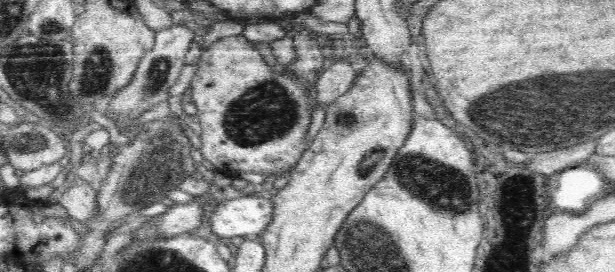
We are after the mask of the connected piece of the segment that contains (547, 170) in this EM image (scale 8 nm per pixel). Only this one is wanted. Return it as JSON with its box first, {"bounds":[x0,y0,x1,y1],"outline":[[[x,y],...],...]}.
{"bounds":[528,140,597,175],"outline":[[[597,140],[578,143],[578,145],[572,145],[572,147],[564,147],[564,149],[556,149],[556,151],[550,151],[550,153],[540,153],[530,161],[528,167],[534,169],[536,173],[552,175],[552,173],[579,166],[588,155],[591,156],[595,153],[596,147]]]}

